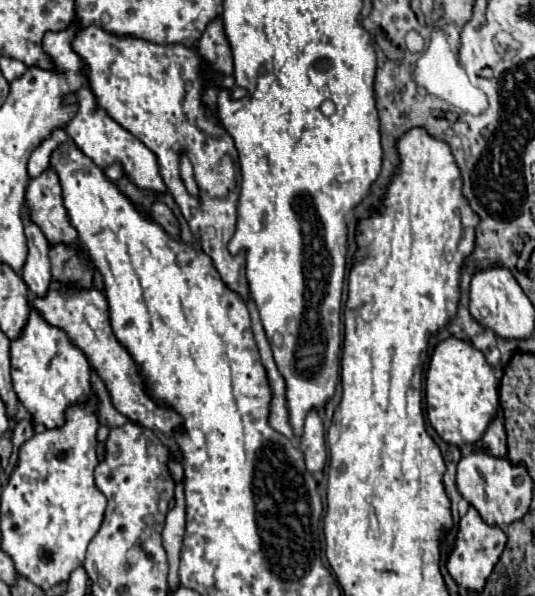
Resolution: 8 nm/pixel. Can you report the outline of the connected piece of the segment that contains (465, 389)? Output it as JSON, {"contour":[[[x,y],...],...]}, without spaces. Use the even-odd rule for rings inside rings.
{"contour":[[[450,337],[436,345],[426,373],[428,419],[436,433],[450,445],[472,445],[482,439],[490,421],[500,411],[500,381],[486,357],[468,341]]]}

